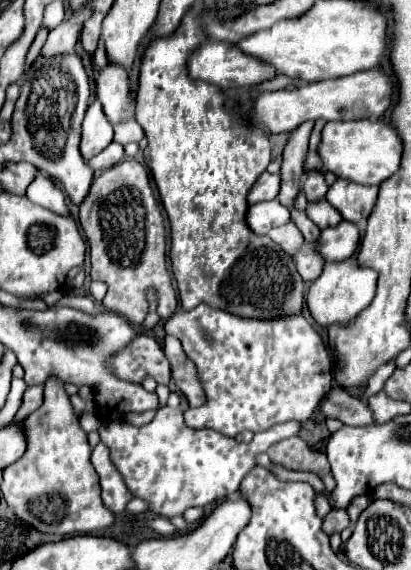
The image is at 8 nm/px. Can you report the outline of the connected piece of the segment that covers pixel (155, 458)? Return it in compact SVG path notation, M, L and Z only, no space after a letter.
M159 408L153 422L137 428L137 426L129 426L129 424L101 424L99 434L101 440L111 448L111 460L117 466L117 470L121 472L127 488L137 496L143 498L147 502L151 502L151 514L157 516L165 516L165 518L173 518L173 516L181 516L187 508L191 506L207 506L211 502L217 502L221 498L233 496L241 484L241 480L251 472L251 468L255 468L255 458L257 454L265 452L269 446L273 446L275 442L281 442L285 438L291 438L299 432L301 424L291 420L291 422L283 422L279 426L273 426L267 432L259 432L253 436L253 440L249 444L245 442L237 442L235 438L227 438L215 430L209 428L189 428L183 422L183 412L181 408Z

